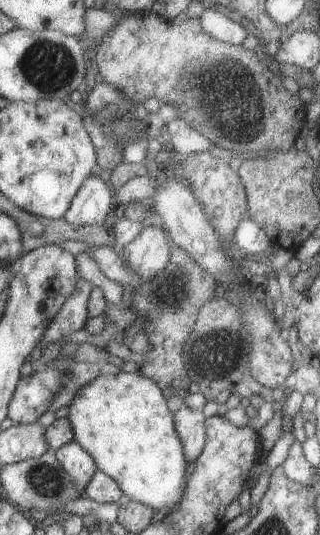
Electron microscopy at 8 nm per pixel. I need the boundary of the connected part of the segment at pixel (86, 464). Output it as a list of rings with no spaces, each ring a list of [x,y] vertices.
[[[78,440],[62,446],[56,453],[77,488],[85,495],[85,489],[88,489],[91,479],[100,470],[97,461]]]

